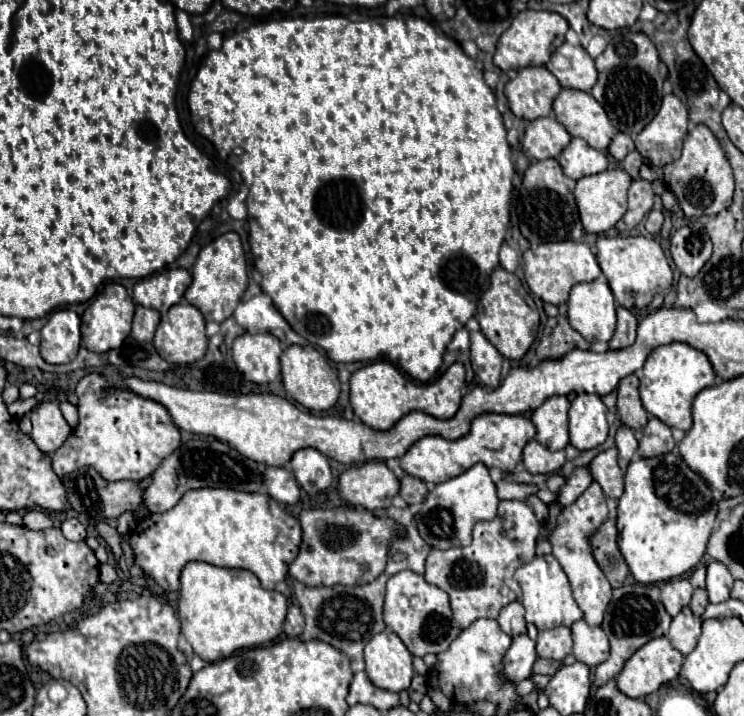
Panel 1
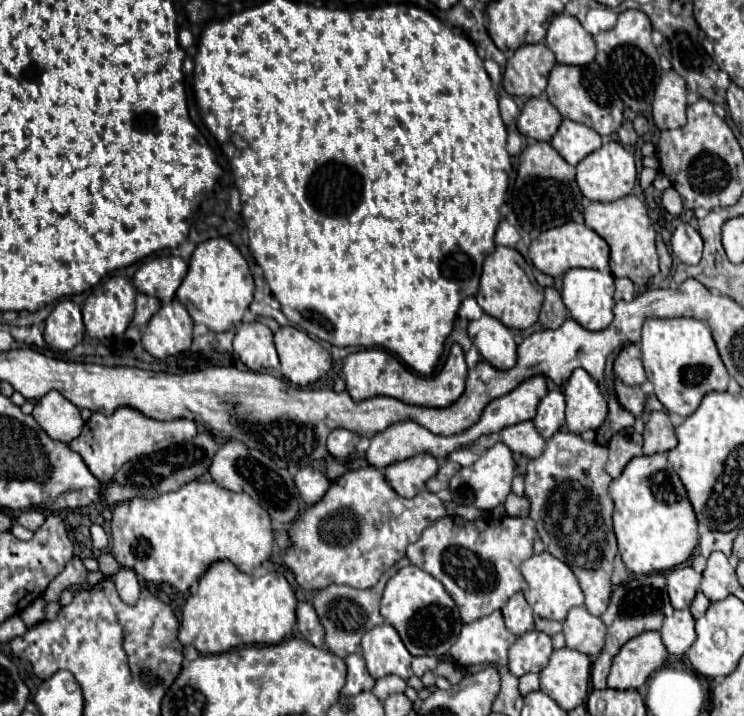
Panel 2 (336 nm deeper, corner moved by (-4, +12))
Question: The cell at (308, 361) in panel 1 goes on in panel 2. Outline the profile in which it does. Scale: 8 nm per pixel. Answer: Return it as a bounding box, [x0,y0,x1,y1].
[274,326,332,386]

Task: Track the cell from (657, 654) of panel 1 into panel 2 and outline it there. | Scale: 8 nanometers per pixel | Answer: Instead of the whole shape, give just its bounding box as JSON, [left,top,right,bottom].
[608,632,668,690]

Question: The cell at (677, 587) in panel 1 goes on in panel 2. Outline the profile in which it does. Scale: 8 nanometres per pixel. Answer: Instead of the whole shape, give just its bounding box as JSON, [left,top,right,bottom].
[666,566,700,610]

